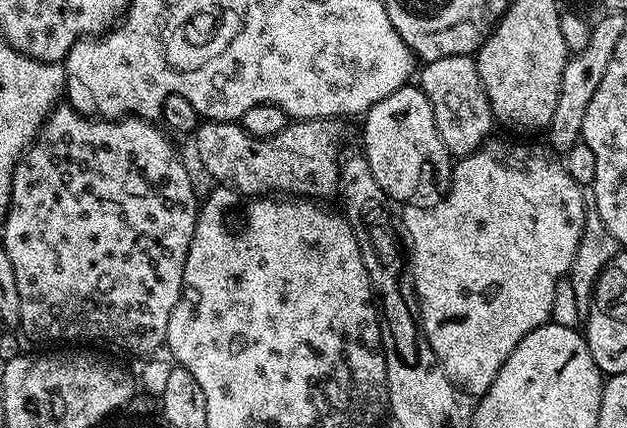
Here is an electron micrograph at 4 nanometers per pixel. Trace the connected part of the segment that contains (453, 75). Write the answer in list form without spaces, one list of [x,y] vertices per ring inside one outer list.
[[[471,56],[426,61],[418,73],[417,84],[429,98],[437,134],[452,157],[468,156],[486,145],[492,135],[493,117],[489,98],[478,76],[478,66]]]

